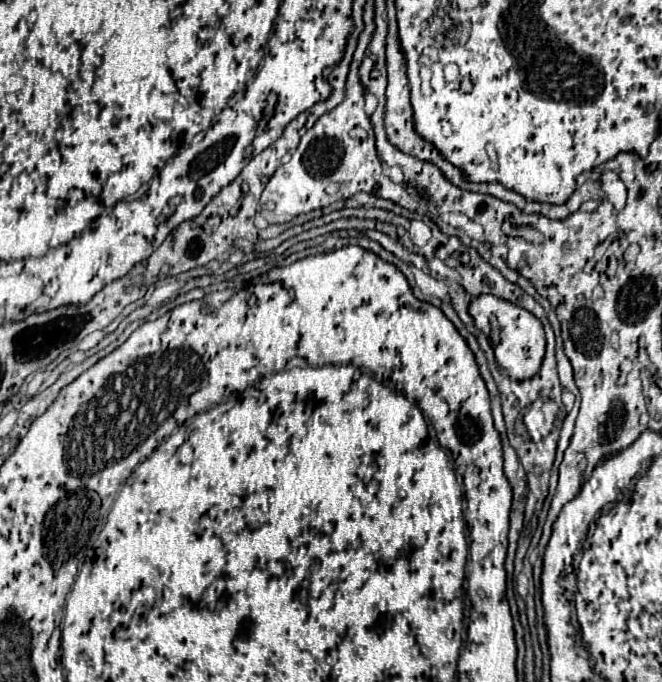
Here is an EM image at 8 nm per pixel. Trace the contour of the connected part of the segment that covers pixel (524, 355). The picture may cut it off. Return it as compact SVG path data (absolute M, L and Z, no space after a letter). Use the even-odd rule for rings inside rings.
M494 295L474 297L468 311L474 319L476 329L480 329L490 339L490 345L496 353L496 361L510 375L510 379L522 381L522 379L528 379L530 375L538 373L544 349L546 349L546 339L544 339L542 323L534 315L530 315L526 309L522 309L506 299L494 297Z

